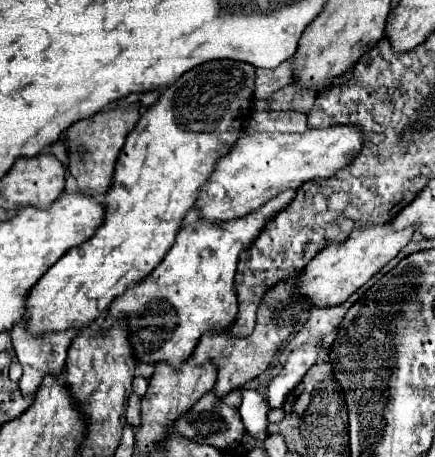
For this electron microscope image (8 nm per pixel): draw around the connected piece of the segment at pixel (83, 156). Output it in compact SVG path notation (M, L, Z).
M107 110L97 112L91 118L75 122L63 136L63 142L69 150L69 172L77 180L77 186L83 194L105 194L113 180L115 160L125 144L127 134L135 128L139 120L139 110L121 112L121 110Z

